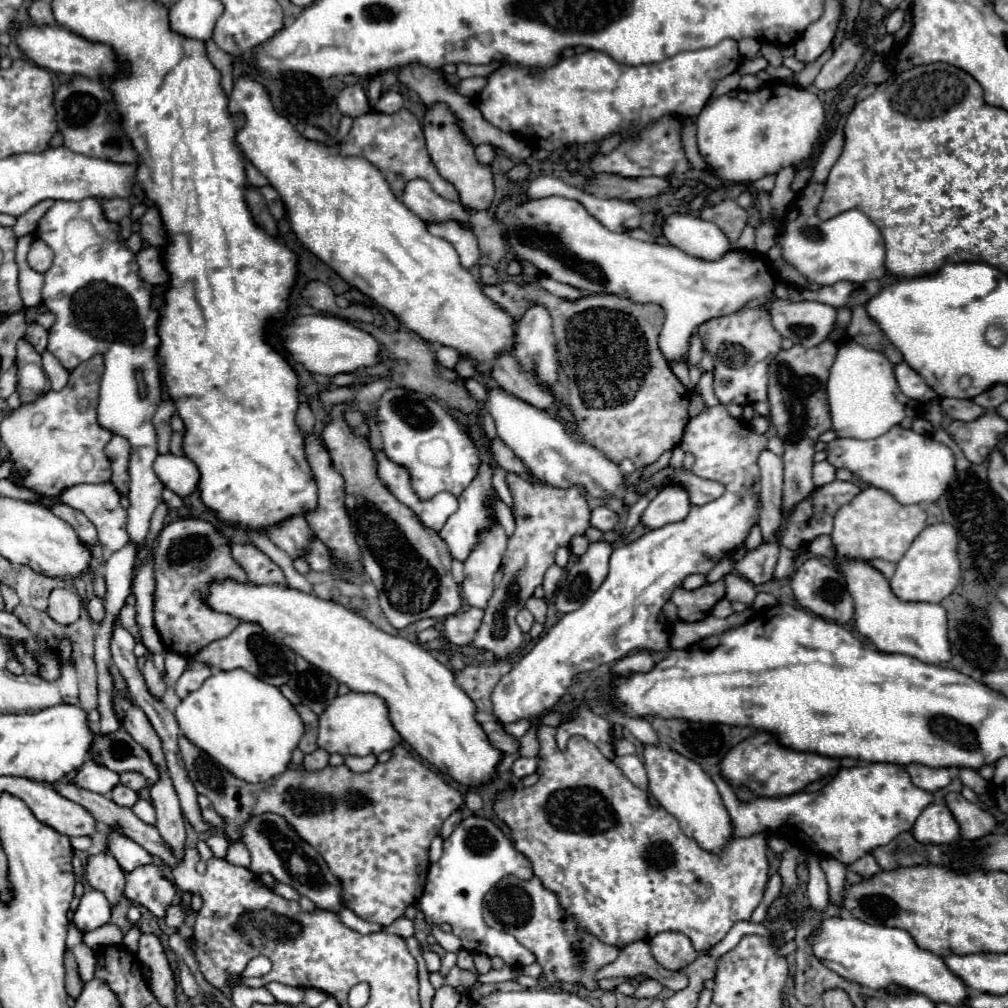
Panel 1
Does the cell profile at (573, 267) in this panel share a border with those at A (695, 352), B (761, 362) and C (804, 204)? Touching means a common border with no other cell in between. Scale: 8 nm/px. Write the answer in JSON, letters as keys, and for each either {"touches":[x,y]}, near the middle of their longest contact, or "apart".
{"A":{"touches":[689,347]},"B":{"touches":[734,312]},"C":{"touches":[853,282]}}

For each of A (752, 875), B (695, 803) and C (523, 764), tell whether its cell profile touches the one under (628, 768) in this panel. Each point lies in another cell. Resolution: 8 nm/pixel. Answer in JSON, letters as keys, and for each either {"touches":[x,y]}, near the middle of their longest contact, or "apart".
{"A":{"touches":[627,776]},"B":{"touches":[645,770]},"C":"apart"}

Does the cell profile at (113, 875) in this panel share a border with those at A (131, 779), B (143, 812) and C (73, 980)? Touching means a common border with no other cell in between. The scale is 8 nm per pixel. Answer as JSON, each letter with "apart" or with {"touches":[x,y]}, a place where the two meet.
{"A":"apart","B":"apart","C":"apart"}

